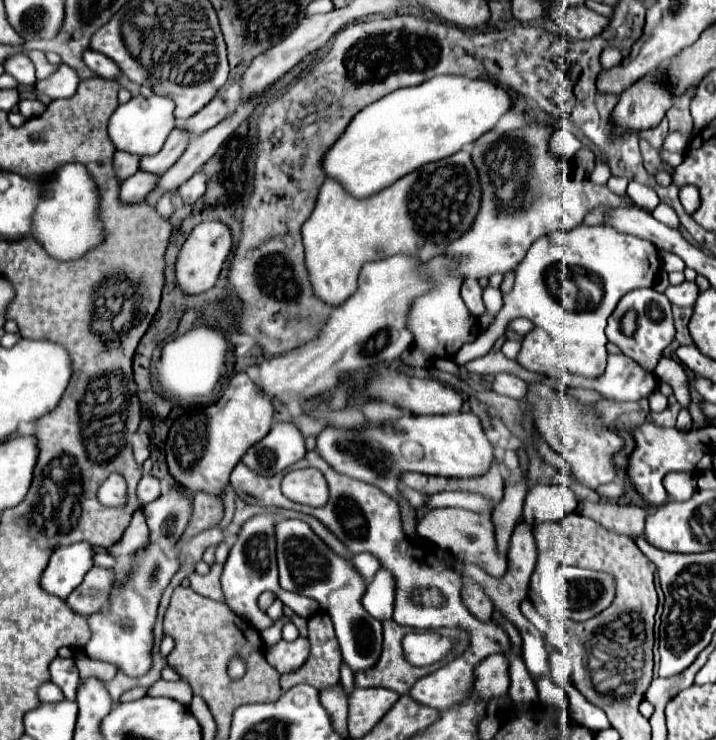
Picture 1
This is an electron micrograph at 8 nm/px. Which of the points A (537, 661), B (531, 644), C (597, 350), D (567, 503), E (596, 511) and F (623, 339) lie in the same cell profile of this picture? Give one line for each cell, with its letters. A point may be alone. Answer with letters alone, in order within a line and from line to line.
A B
C
D
E
F

